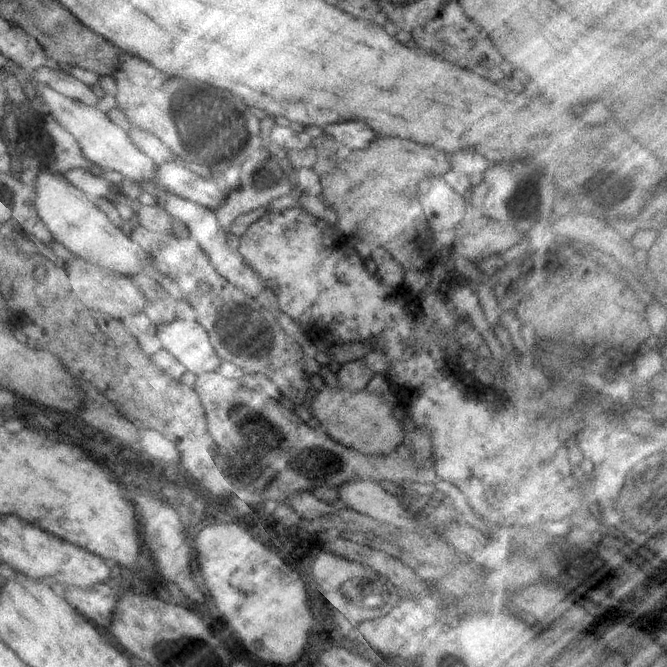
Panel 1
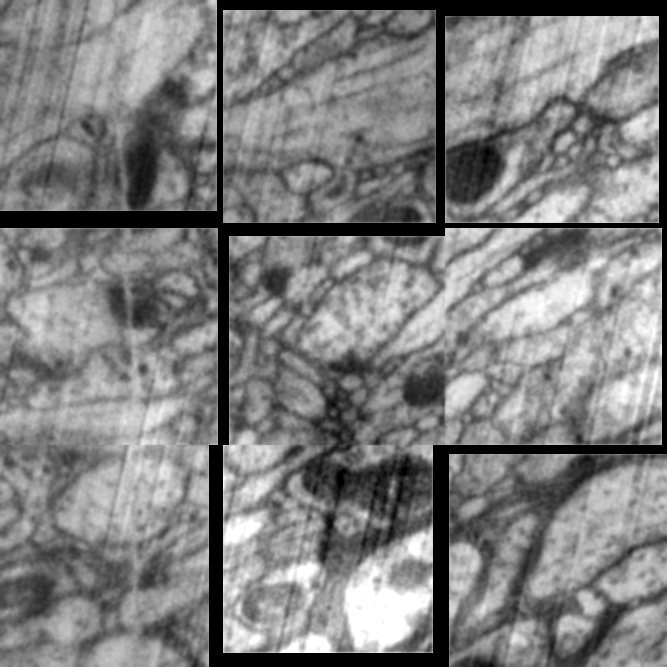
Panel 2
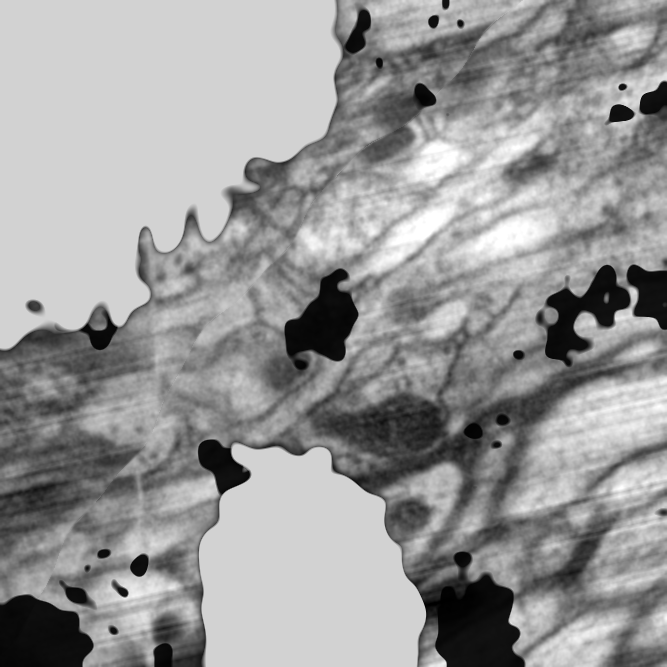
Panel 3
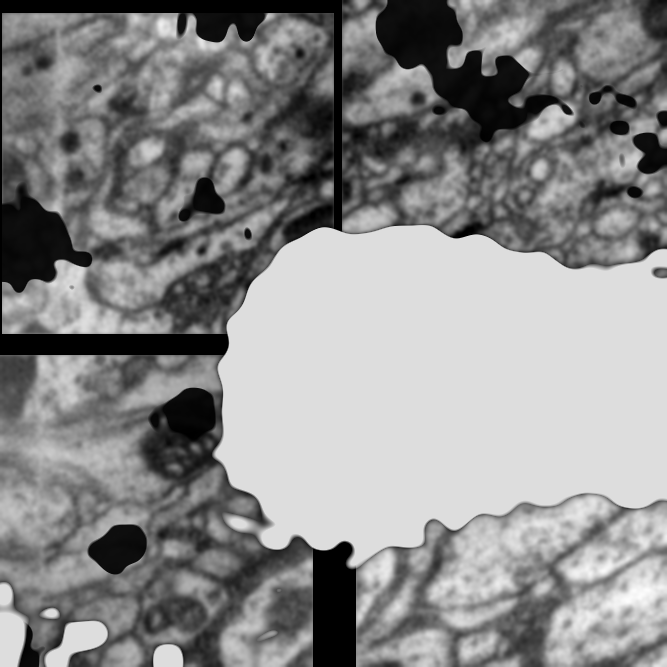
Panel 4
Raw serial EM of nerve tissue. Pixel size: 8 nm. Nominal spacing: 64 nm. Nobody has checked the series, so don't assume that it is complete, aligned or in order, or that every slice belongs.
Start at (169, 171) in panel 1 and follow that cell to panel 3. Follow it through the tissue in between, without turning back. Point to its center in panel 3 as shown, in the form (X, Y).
(427, 169)

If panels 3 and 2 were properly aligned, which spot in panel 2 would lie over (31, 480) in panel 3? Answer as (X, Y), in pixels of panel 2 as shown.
(2, 574)

